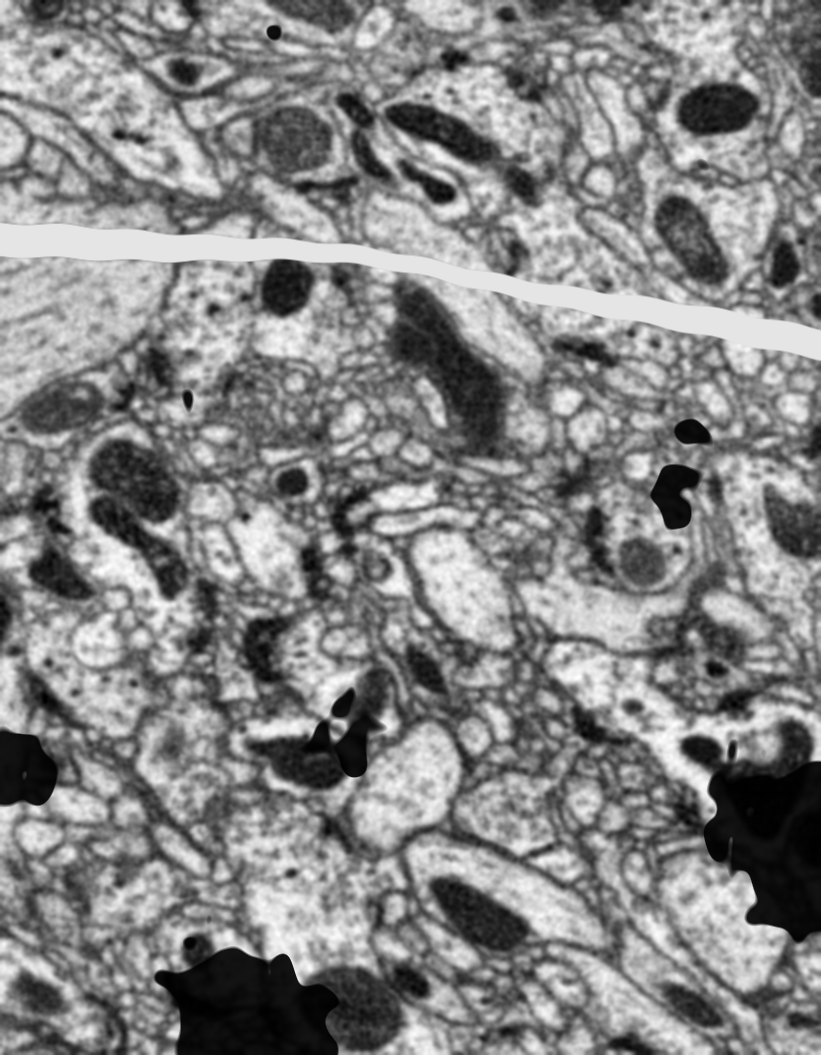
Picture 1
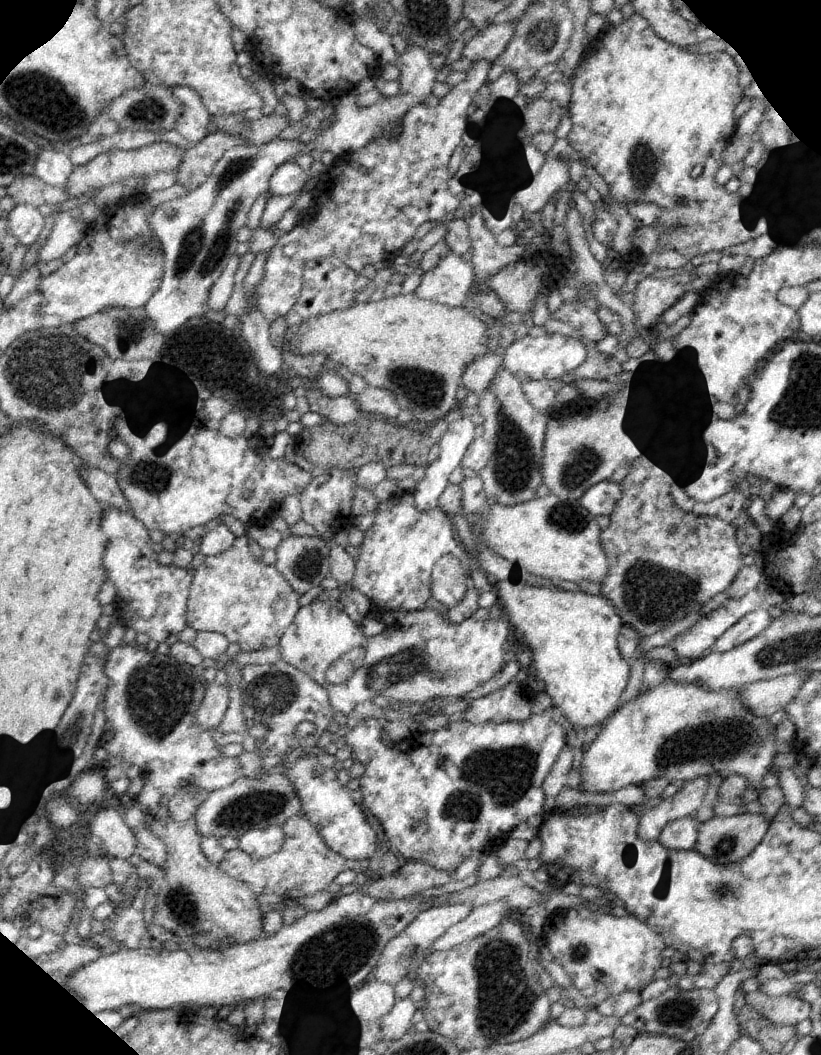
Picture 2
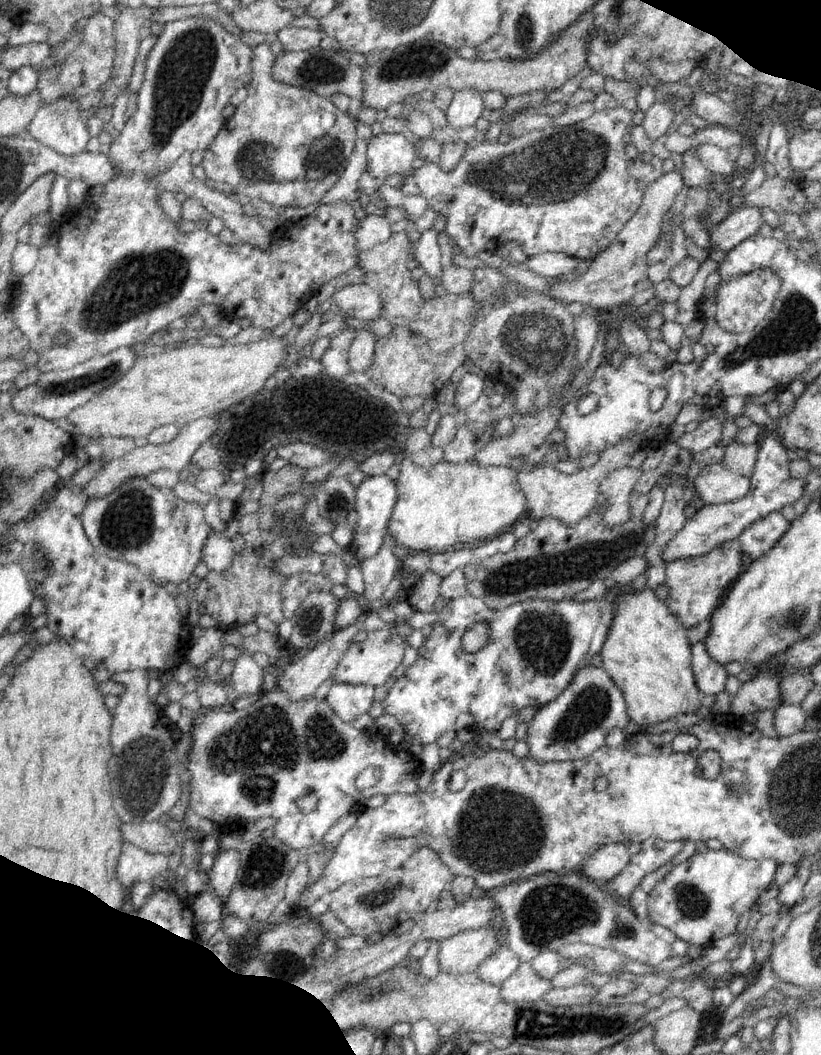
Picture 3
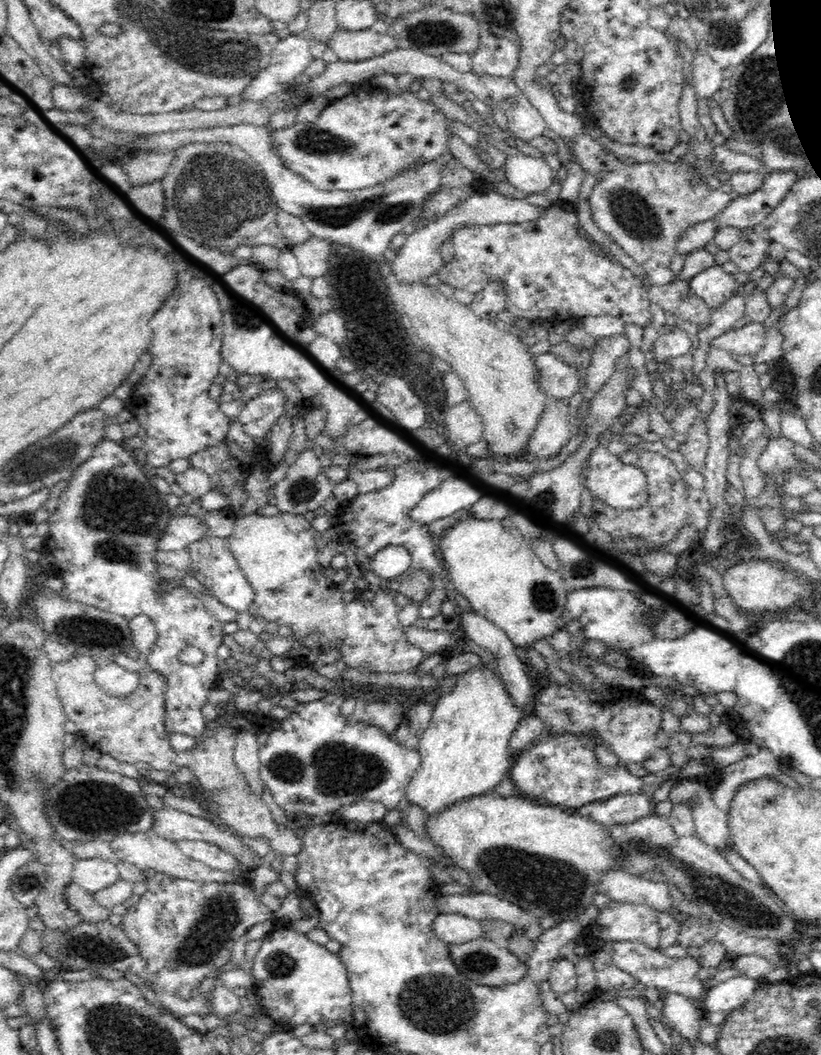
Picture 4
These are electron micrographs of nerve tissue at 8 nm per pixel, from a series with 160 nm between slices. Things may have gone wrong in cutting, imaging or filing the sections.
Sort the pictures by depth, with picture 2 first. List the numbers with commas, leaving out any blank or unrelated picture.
2, 4, 1, 3

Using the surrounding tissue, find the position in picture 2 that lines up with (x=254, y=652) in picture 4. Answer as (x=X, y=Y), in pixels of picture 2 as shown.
(x=366, y=727)

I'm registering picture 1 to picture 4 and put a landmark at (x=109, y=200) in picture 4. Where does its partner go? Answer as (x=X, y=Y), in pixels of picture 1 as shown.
(x=163, y=146)

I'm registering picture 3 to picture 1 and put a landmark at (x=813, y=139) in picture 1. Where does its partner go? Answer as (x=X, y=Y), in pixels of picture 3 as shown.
(x=251, y=4)

